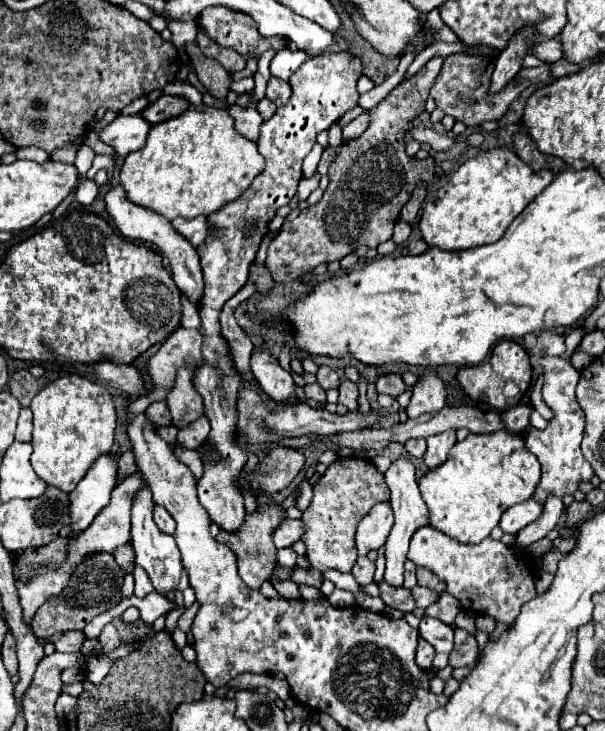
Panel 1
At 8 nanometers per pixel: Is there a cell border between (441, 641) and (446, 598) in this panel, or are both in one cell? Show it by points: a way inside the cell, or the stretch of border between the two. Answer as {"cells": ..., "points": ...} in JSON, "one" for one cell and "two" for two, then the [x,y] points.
{"cells":"two","points":[[426,615],[430,616],[431,618],[436,618],[437,620],[441,620],[441,622],[444,622],[445,624],[453,626]]}

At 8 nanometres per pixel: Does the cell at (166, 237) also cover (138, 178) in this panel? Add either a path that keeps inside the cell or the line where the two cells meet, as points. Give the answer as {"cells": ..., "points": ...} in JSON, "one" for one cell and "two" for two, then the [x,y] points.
{"cells":"two","points":[[120,183],[127,193],[127,198],[133,204],[154,210],[157,214],[161,214],[161,216],[170,221]]}

